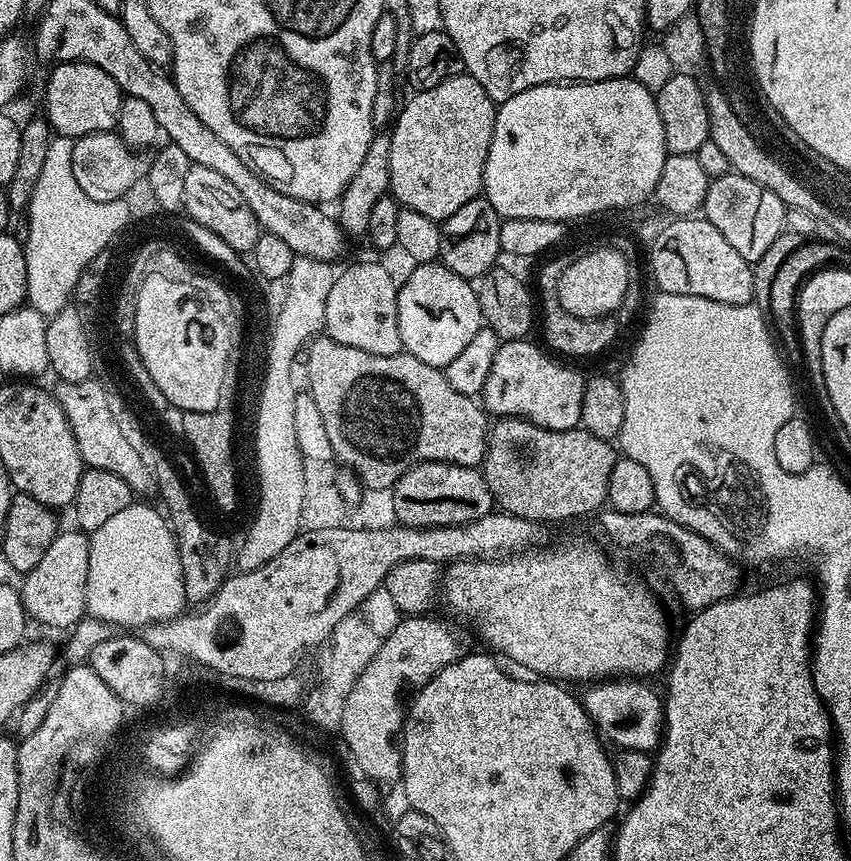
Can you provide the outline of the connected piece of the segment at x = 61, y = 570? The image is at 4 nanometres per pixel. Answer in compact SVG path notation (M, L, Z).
M79 530L61 531L50 542L50 550L42 554L42 562L34 570L23 573L18 591L25 613L48 628L70 630L86 615L86 574L90 574L89 537Z

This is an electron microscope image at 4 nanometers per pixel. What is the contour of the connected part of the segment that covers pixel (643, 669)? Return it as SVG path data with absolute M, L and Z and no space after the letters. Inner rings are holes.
M570 540L558 548L544 548L536 546L531 550L515 553L507 558L473 558L471 560L458 560L447 565L442 576L442 593L448 608L456 616L476 625L476 636L485 644L485 649L505 656L524 668L529 668L531 675L553 682L568 682L564 680L584 680L583 682L599 682L612 677L616 678L652 678L665 671L670 660L670 640L668 644L668 620L664 617L665 605L651 591L647 592L640 584L631 584L623 580L614 569L608 565L604 552L598 545L586 540L576 542Z

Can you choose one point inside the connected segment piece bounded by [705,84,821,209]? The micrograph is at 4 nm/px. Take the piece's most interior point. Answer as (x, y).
(746, 156)

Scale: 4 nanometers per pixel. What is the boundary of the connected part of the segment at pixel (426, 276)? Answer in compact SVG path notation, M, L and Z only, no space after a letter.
M439 262L417 264L411 270L413 272L402 280L396 290L398 294L398 334L402 338L402 349L409 356L442 370L450 362L454 362L454 358L458 358L458 354L470 343L470 338L478 334L482 326L476 289L469 281L463 280Z

